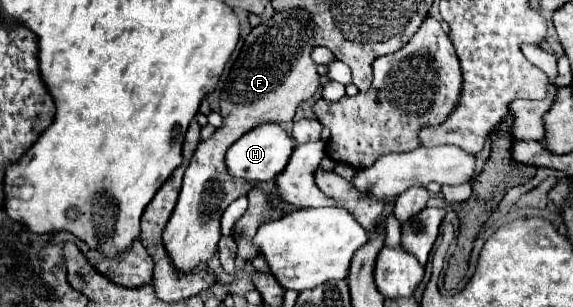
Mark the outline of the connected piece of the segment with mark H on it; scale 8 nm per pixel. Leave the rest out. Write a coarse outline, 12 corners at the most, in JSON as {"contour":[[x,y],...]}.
{"contour":[[264,122],[226,154],[232,176],[276,178],[292,154],[292,138]]}

